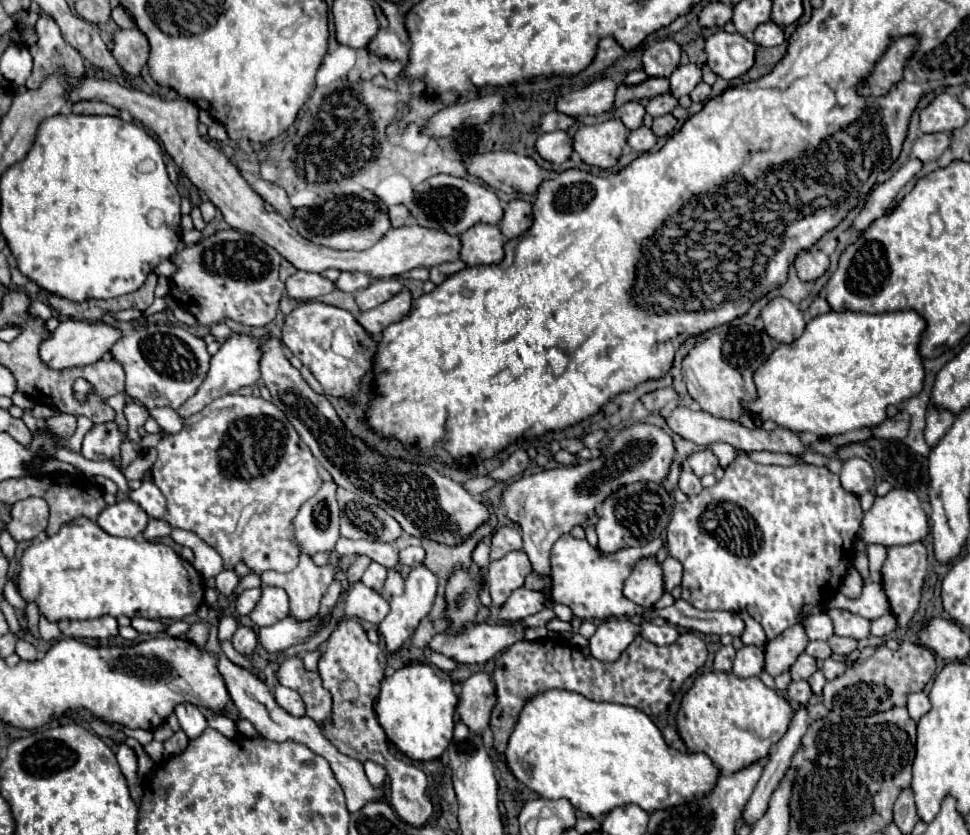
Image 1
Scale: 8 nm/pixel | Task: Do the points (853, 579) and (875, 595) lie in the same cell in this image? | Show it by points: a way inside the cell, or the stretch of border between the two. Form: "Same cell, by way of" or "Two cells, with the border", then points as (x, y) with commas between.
Two cells, with the border (838, 593), (848, 596), (850, 599), (857, 599), (861, 595), (864, 586), (864, 581)

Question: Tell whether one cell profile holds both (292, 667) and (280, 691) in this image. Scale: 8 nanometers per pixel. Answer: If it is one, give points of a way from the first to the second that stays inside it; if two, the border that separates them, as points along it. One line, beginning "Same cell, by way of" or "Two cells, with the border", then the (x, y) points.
Two cells, with the border (280, 685), (286, 686), (287, 688), (291, 688), (291, 690), (295, 690), (295, 692), (299, 693), (299, 696), (301, 696), (306, 706), (306, 715)

